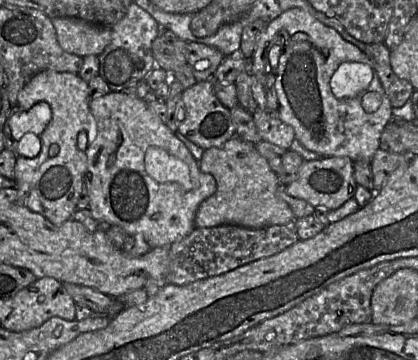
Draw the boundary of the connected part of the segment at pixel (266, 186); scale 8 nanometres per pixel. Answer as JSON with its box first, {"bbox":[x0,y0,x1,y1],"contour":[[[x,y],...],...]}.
{"bbox":[194,136,296,229],"contour":[[[234,136],[219,147],[204,150],[198,162],[199,170],[214,177],[217,189],[199,205],[194,221],[195,227],[236,225],[261,229],[296,220],[290,206],[278,196],[278,189],[282,188],[278,175],[258,153],[255,145]]]}

